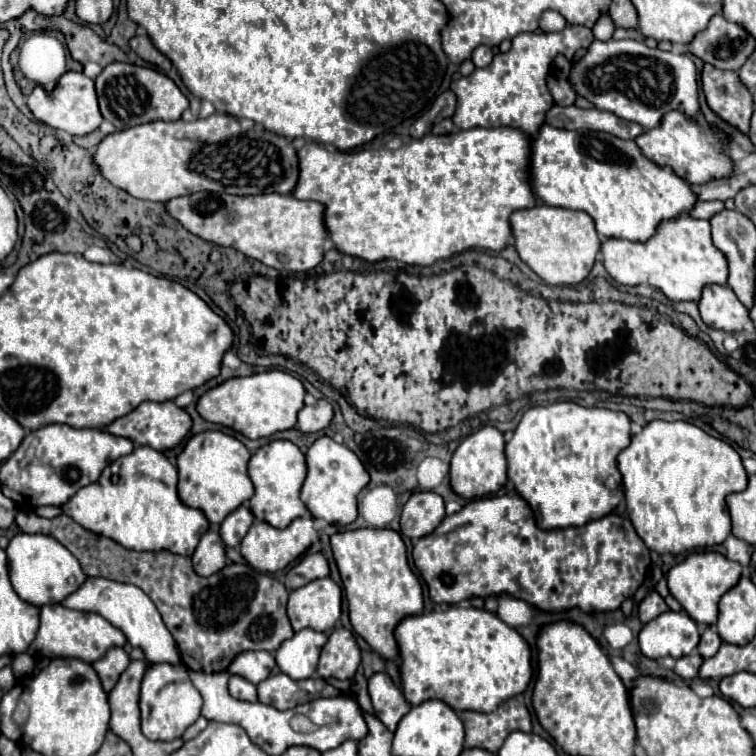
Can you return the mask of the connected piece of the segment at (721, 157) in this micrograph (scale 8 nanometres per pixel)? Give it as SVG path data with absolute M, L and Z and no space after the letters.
M681 109L665 113L659 127L653 127L639 135L635 143L641 147L645 157L655 161L657 165L669 165L679 177L687 179L691 185L703 185L713 179L733 177L733 159L719 147L719 143L729 145L729 137L715 125L703 125L701 121L689 119Z

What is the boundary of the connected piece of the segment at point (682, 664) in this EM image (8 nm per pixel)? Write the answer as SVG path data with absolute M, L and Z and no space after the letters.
M693 651L693 653L677 659L673 671L675 671L679 677L683 677L683 679L693 679L693 677L697 677L697 671L699 671L701 663L703 663L703 657L701 657L697 651Z

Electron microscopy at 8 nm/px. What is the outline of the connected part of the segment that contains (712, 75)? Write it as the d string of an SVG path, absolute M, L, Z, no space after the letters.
M709 63L701 71L701 87L707 105L727 123L739 131L749 131L749 119L753 113L751 91L741 83L735 71L723 71Z

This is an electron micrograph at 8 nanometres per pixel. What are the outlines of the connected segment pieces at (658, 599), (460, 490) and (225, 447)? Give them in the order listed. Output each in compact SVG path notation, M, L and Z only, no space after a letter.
M651 591L639 605L639 619L641 619L641 623L649 623L651 619L655 619L661 613L665 613L667 609L669 607L663 601L663 597L657 591Z
M481 427L477 433L465 437L451 457L451 487L463 499L485 497L497 493L507 483L505 439L495 427Z
M203 431L191 437L177 457L181 501L201 509L211 523L221 523L231 511L253 497L253 483L247 475L249 457L251 453L239 439L221 431Z

